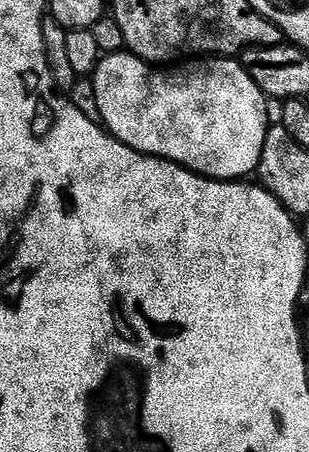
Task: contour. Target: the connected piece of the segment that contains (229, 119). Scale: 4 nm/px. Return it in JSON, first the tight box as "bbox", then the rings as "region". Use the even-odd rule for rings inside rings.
{"bbox":[91,52,271,180],"region":[[[128,52],[106,54],[98,64],[97,71],[91,76],[91,82],[93,82],[93,98],[97,101],[98,112],[101,113],[100,121],[114,138],[127,144],[133,150],[137,150],[141,154],[149,154],[152,158],[165,158],[167,161],[184,166],[186,170],[192,170],[193,173],[201,174],[205,178],[245,180],[250,177],[248,174],[252,175],[256,171],[259,156],[263,156],[263,140],[271,125],[268,106],[270,103],[267,101],[265,93],[259,88],[259,84],[255,84],[255,80],[251,80],[251,76],[241,67],[240,61],[236,57],[209,56],[204,60],[186,61],[176,68],[154,68],[150,63],[144,62],[143,59],[136,58],[134,54]]]}

